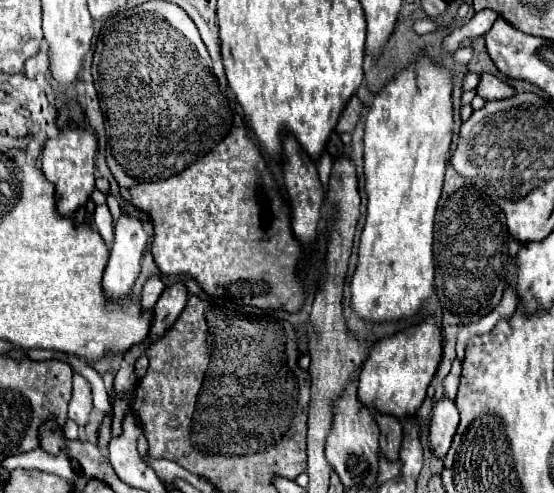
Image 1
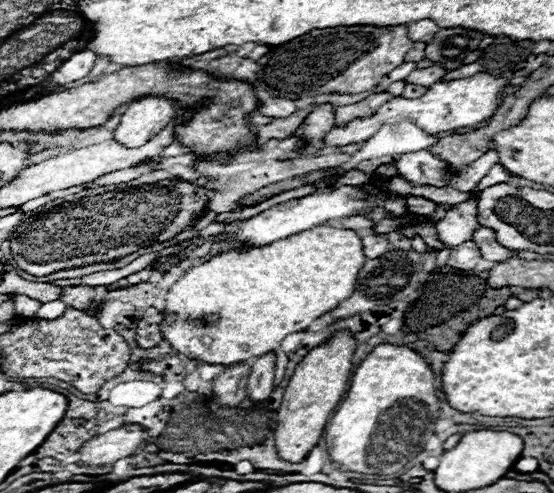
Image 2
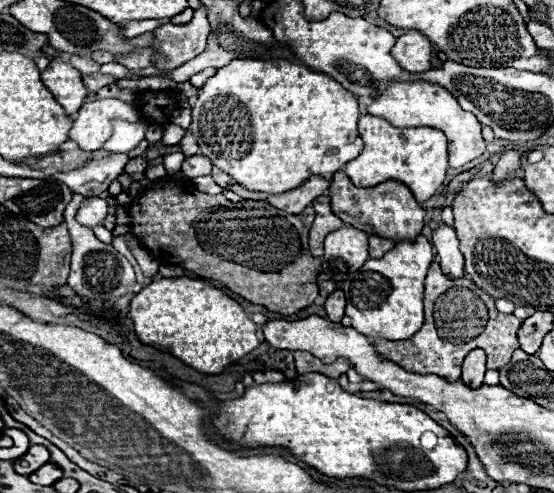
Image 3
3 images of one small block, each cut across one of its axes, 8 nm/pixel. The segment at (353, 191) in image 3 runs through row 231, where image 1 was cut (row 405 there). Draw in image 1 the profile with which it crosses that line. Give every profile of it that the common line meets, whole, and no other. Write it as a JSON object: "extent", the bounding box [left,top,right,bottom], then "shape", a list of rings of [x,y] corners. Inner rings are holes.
{"extent":[358,318,442,418],"shape":[[[432,318],[398,332],[392,338],[378,342],[366,362],[362,364],[358,378],[358,400],[364,408],[378,414],[390,414],[398,418],[414,416],[426,398],[426,388],[434,378],[434,372],[442,356],[442,332]]]}

